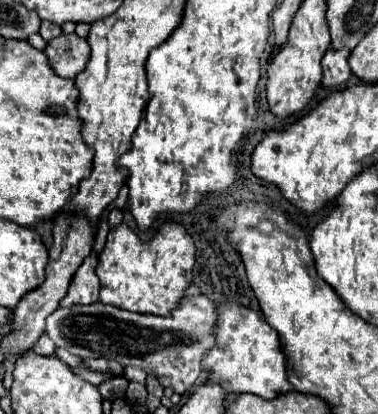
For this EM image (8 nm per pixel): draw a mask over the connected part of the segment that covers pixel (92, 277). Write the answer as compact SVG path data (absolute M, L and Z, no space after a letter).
M92 252L82 266L76 270L68 294L64 296L64 300L60 302L62 306L72 306L72 304L90 304L98 300L98 290L100 290L100 282L96 276L96 266L98 266L98 254Z

